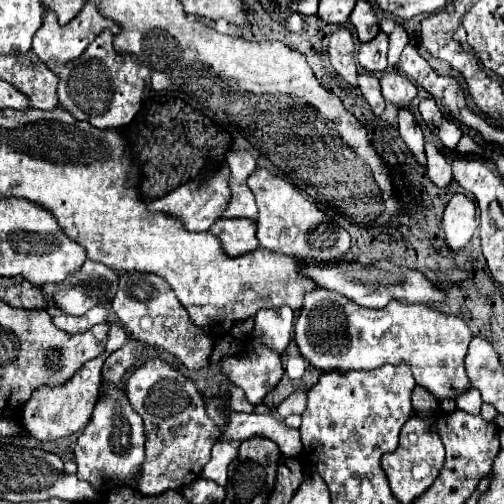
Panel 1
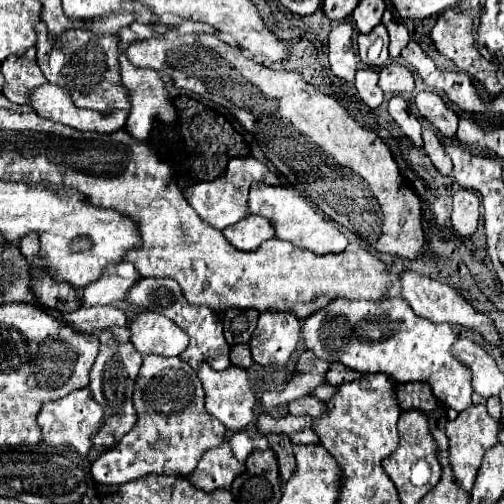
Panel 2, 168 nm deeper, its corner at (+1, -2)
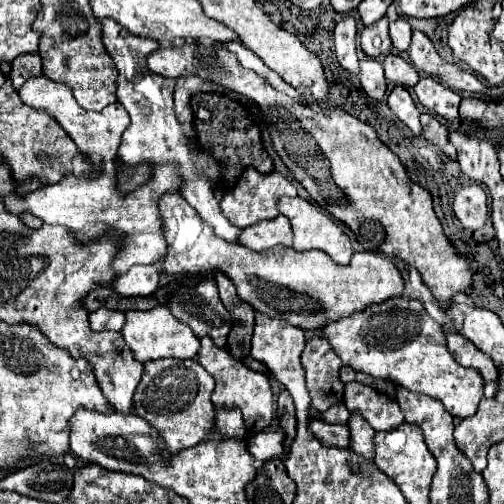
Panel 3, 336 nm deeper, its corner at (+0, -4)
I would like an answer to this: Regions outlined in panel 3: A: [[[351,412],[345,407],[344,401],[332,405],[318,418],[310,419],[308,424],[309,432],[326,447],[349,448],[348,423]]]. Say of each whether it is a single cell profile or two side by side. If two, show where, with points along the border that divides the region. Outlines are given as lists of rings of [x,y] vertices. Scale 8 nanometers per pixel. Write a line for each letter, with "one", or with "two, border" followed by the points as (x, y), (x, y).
A: two, border (320, 419), (332, 423), (344, 425)

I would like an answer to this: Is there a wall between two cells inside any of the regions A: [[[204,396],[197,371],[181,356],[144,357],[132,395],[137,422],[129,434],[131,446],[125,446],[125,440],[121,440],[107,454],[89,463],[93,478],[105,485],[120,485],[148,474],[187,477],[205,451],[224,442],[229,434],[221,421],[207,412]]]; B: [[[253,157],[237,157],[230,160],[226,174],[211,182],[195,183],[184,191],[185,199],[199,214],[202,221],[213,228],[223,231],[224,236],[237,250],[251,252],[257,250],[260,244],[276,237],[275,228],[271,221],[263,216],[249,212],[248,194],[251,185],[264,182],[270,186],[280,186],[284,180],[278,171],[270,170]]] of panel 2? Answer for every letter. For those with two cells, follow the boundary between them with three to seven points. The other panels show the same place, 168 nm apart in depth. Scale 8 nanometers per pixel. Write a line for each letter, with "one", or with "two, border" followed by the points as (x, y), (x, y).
A: one
B: two, border (249, 214), (233, 225), (227, 225), (222, 230)

